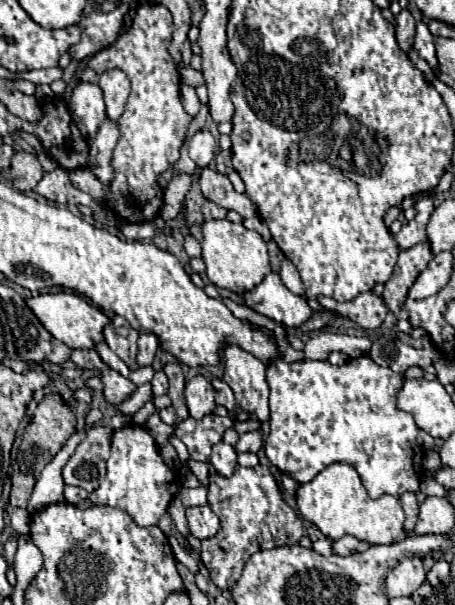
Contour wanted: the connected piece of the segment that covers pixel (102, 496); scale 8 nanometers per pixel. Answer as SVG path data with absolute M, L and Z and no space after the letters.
M128 425L120 431L112 433L112 455L108 459L108 471L104 483L90 493L90 501L94 505L112 505L128 511L132 519L142 525L158 525L162 513L168 509L174 493L178 491L180 483L174 471L162 461L156 441L148 433L148 429L140 425Z

